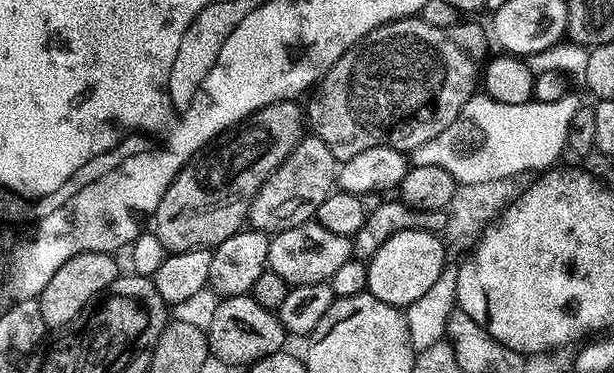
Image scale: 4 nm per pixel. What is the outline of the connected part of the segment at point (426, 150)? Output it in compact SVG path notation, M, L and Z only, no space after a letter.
M474 94L466 102L466 106L462 106L460 116L454 118L454 122L450 122L450 126L446 126L446 130L442 130L442 134L438 134L438 138L430 138L430 142L426 142L422 146L412 149L410 153L411 163L415 166L442 166L442 170L446 170L456 180L457 185L469 184L470 182L490 182L490 178L506 178L510 174L518 174L519 172L530 172L539 174L555 165L560 155L565 155L568 147L568 131L572 125L574 114L581 108L581 101L576 101L575 95L569 94L558 98L558 102L538 102L532 100L527 104L507 104L506 102L498 102L492 100L486 94Z

